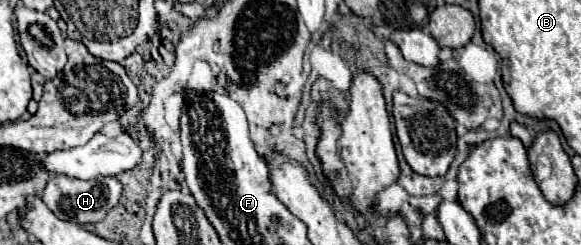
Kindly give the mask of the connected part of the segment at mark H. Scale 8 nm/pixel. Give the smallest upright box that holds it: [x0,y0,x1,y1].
[42,175,122,225]

